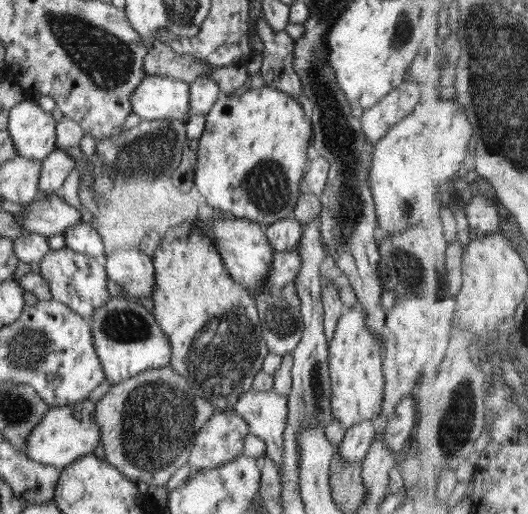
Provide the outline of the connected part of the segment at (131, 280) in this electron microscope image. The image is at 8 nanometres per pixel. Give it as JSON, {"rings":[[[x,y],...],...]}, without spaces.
{"rings":[[[115,250],[103,263],[110,281],[115,281],[126,294],[138,298],[152,296],[155,285],[155,265],[139,250]]]}

